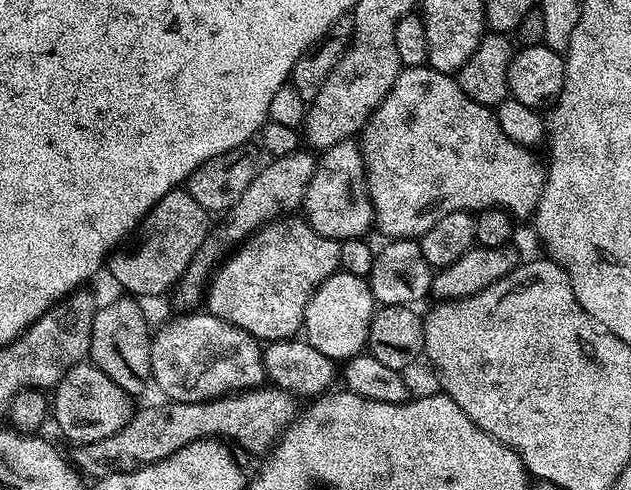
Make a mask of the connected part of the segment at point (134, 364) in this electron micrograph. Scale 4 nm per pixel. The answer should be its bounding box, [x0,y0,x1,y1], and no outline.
[88,298,153,398]

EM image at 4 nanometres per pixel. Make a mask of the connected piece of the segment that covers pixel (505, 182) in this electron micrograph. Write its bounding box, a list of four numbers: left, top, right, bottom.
[358,66,546,238]

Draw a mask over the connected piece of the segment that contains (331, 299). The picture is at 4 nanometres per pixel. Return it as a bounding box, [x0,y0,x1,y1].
[303,270,378,362]

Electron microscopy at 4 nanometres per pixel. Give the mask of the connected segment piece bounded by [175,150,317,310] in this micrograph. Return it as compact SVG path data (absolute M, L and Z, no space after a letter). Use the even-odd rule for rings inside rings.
M297 150L285 156L269 159L261 167L260 171L256 173L254 182L250 182L250 186L246 186L246 194L242 194L242 198L238 198L238 202L234 202L234 206L223 213L224 224L218 225L217 228L215 225L209 231L206 242L190 262L190 266L184 272L184 277L180 280L178 291L175 293L178 303L185 304L188 307L185 309L195 309L192 307L199 300L201 303L206 292L206 285L225 253L243 244L245 240L255 236L260 229L281 219L285 214L295 213L292 211L295 208L297 211L303 205L306 186L310 186L310 178L316 169L316 161L317 157L311 151Z

